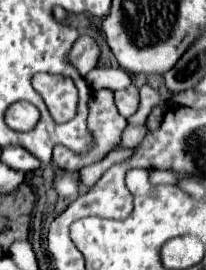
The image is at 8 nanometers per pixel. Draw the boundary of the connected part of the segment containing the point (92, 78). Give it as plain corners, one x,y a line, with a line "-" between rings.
96,67
88,72
84,78
86,78
90,88
94,88
94,90
108,88
112,92
122,90
132,82
128,72
124,72
121,68

